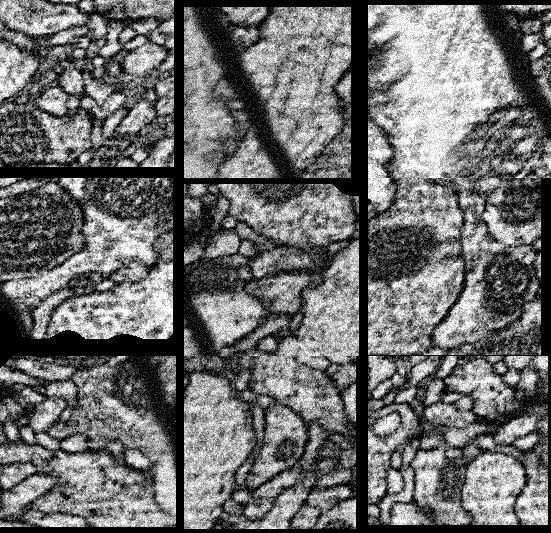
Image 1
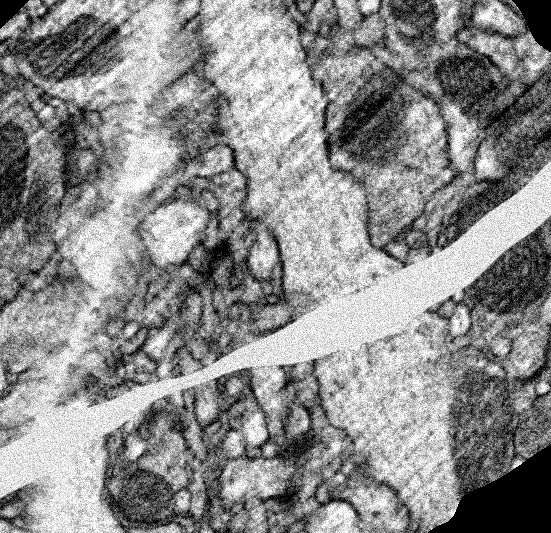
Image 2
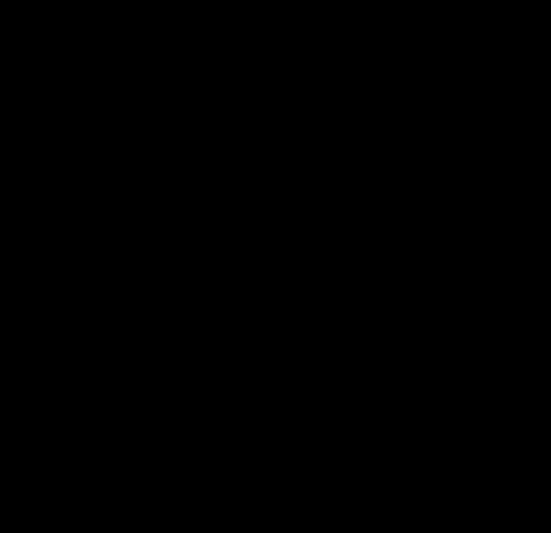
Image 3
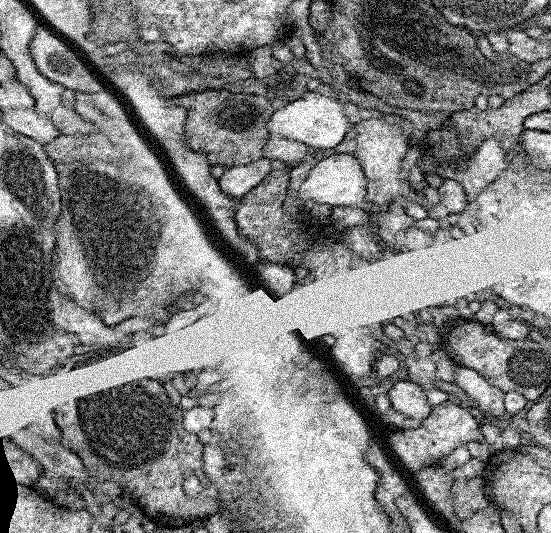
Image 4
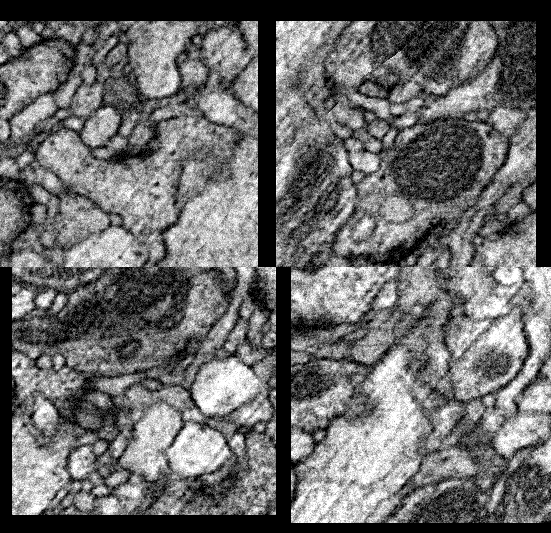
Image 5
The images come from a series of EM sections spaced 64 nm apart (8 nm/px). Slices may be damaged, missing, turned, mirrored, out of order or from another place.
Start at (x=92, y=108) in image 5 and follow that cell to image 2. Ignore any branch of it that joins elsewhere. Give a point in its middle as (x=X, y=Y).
(x=207, y=409)

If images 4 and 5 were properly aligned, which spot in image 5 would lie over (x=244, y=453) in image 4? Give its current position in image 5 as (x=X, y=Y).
(x=317, y=200)

